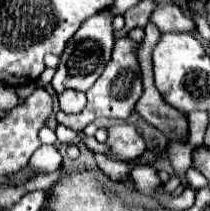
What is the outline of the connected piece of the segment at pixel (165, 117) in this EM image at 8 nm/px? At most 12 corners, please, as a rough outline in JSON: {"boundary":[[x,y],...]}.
{"boundary":[[153,23],[139,47],[143,95],[137,113],[169,141],[189,141],[189,127],[177,109],[163,103],[153,87]]}

